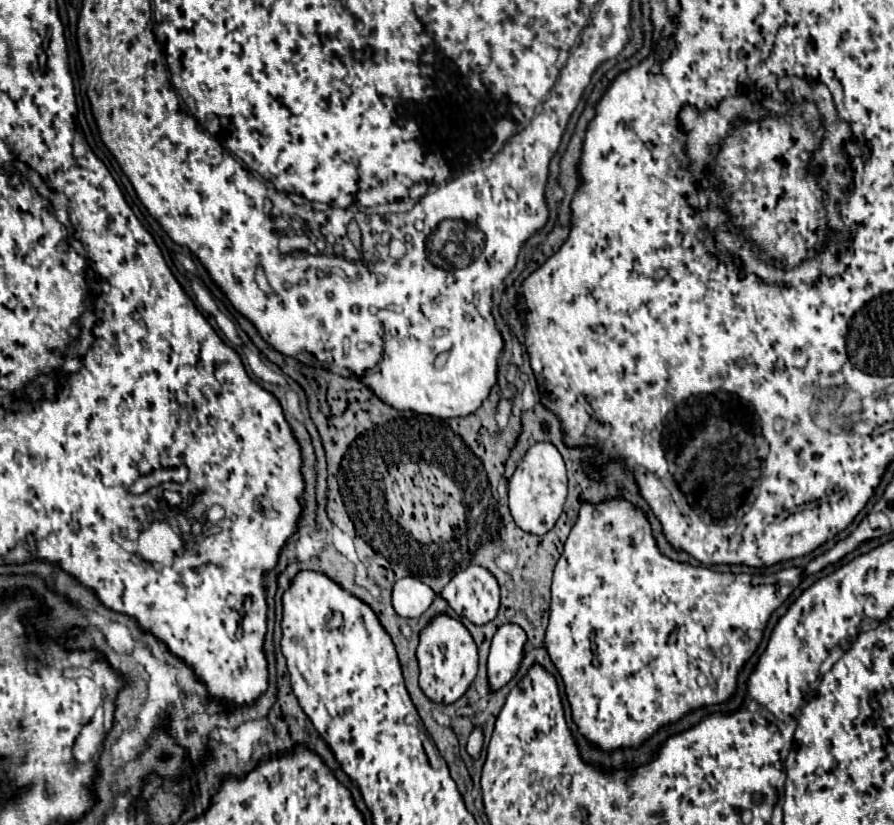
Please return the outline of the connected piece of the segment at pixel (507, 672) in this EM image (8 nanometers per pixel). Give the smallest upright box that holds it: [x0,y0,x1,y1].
[487,625,525,689]

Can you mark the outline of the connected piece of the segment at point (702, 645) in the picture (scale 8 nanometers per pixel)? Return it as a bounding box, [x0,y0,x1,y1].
[547,497,803,751]

